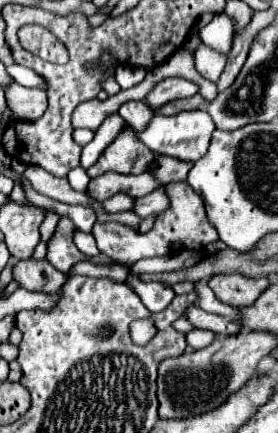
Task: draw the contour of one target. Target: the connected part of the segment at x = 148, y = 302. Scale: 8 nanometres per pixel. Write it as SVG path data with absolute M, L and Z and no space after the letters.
M132 272L128 274L125 282L127 285L131 285L131 289L135 289L135 293L143 301L143 305L147 309L151 309L152 313L163 311L171 303L171 299L175 297L175 293L173 293L173 289L169 285L145 283L145 281L140 280L138 274Z

